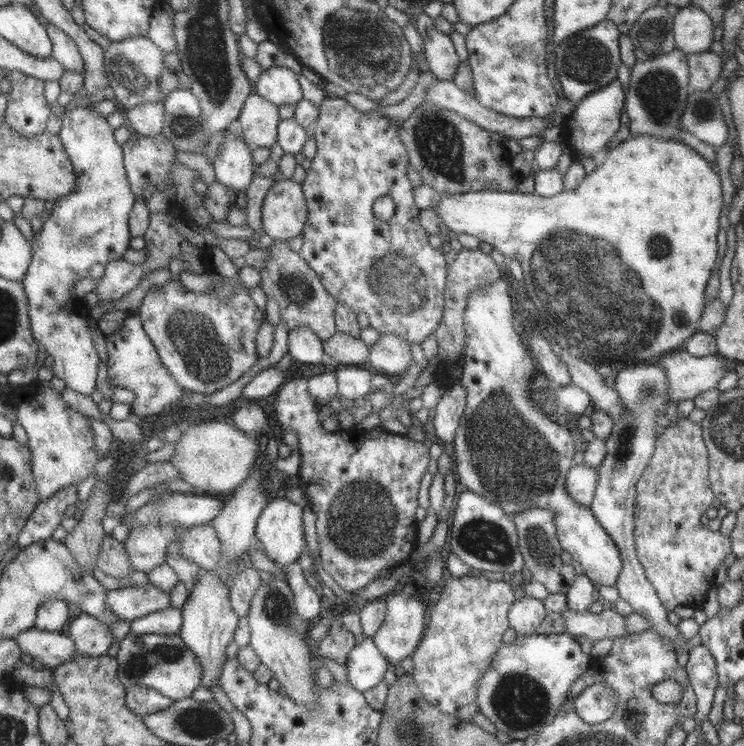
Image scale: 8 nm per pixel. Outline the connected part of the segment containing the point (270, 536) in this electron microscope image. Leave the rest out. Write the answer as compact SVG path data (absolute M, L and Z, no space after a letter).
M288 496L276 497L264 509L258 521L257 536L264 544L268 556L274 560L278 566L286 568L302 556L302 552L308 550L308 538L306 538L306 524L304 524L304 506L297 504Z

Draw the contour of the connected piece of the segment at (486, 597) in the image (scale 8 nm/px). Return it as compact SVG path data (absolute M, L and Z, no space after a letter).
M473 573L460 577L449 576L446 582L444 582L436 592L434 600L431 603L433 612L430 616L429 629L426 631L425 640L422 641L422 645L413 655L413 659L415 660L414 678L416 678L418 685L421 687L422 693L430 700L430 702L432 702L432 704L434 704L434 706L438 707L438 710L441 712L457 717L460 721L464 722L472 722L474 714L478 714L478 712L480 712L480 707L478 706L478 690L481 689L482 677L488 673L488 669L490 669L490 665L492 665L494 655L496 655L498 649L502 647L502 636L504 636L504 632L509 628L508 611L512 608L512 605L516 600L516 596L514 596L514 588L515 584L510 578L493 582L482 574Z

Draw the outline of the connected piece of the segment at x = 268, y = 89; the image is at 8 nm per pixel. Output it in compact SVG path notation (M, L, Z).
M285 66L264 69L254 90L281 107L286 104L299 104L306 99L301 73Z

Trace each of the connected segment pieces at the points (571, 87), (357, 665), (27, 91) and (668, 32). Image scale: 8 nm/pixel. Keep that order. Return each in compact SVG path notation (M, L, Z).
M606 18L596 26L570 35L570 38L554 45L557 79L568 100L577 105L585 96L604 88L617 77L618 66L622 63L619 51L620 37L618 27Z
M374 637L358 643L347 665L349 682L363 692L368 692L386 680L390 660L381 652Z
M19 70L10 71L12 82L7 120L20 133L32 137L49 130L53 117L52 106L47 97L47 81L34 78Z
M664 3L648 8L639 16L628 32L633 40L638 61L676 49L674 21L674 10Z

